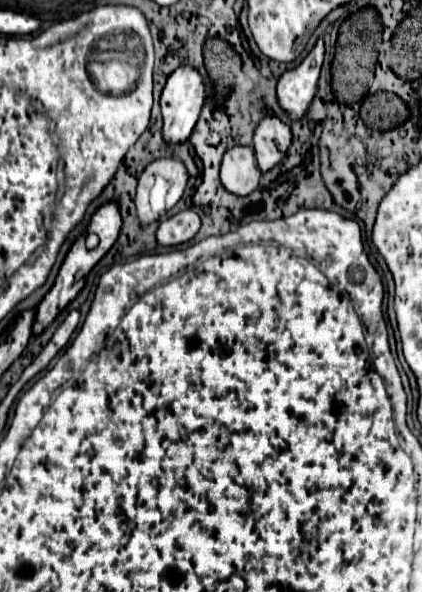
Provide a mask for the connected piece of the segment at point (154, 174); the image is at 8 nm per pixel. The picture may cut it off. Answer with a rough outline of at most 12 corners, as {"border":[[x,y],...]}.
{"border":[[155,158],[137,184],[141,224],[163,218],[183,196],[187,168]]}

